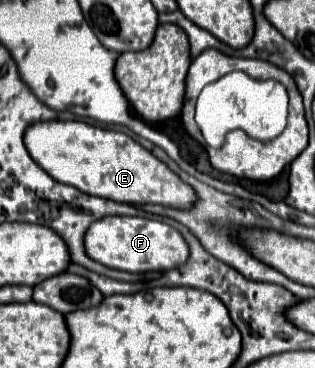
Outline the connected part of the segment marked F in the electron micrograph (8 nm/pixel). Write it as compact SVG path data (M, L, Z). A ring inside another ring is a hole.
M106 216L104 220L96 220L88 228L84 244L92 260L124 272L172 270L186 264L190 256L190 248L178 230L164 222L140 216Z

